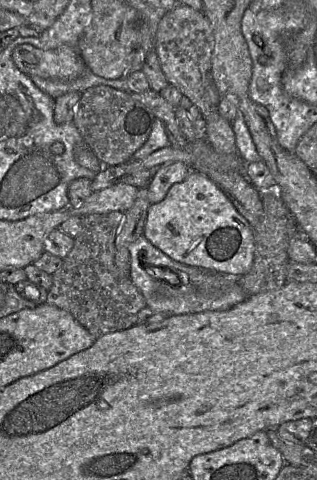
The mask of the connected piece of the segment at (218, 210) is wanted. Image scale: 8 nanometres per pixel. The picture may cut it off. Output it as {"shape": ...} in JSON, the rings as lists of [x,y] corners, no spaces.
{"shape":[[[191,171],[182,182],[175,183],[174,185],[172,185],[166,197],[161,202],[150,205],[144,226],[143,235],[149,240],[149,242],[151,242],[155,247],[157,247],[163,253],[168,255],[170,258],[178,262],[184,263],[186,265],[198,267],[207,271],[231,274],[234,276],[242,276],[250,270],[254,260],[255,244],[254,244],[253,229],[251,228],[250,224],[237,211],[237,209],[235,208],[231,200],[228,198],[228,196],[222,191],[222,189],[215,182],[213,182],[206,175],[203,175],[202,173],[196,171]]]}

